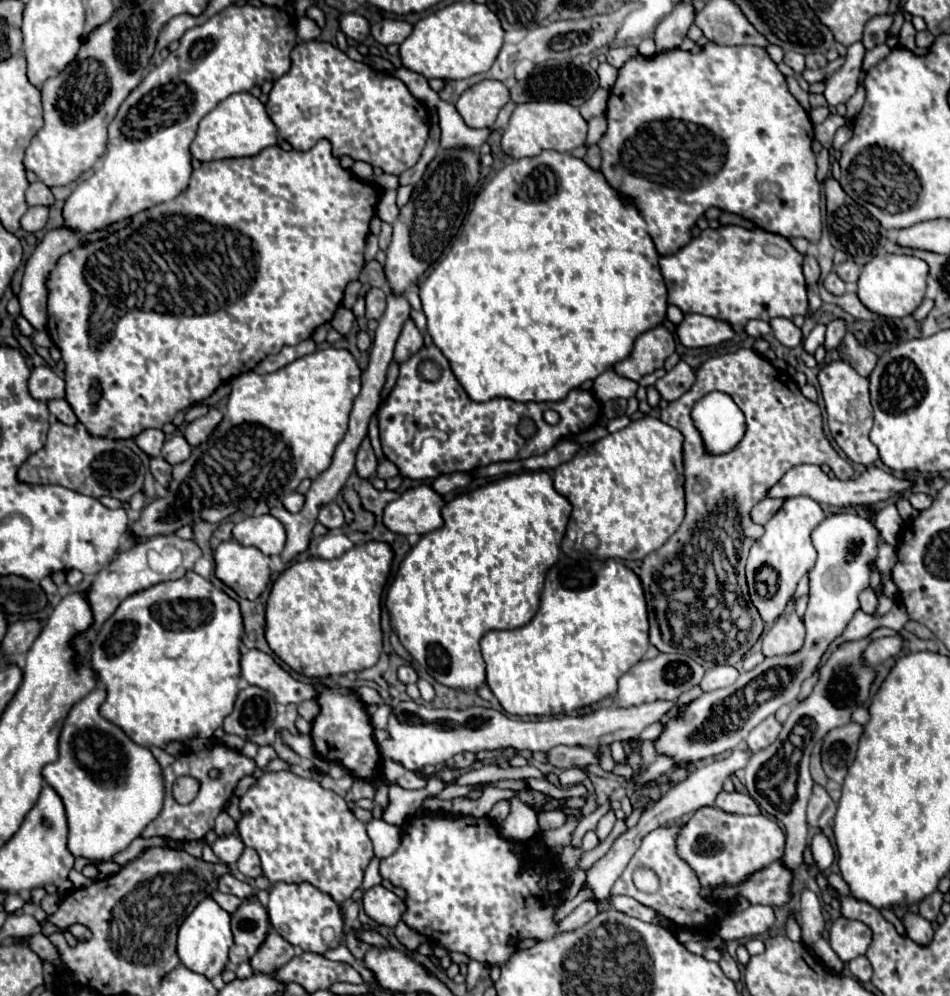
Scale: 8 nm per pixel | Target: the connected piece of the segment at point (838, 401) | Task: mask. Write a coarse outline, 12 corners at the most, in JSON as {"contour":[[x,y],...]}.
{"contour":[[848,363],[818,371],[828,429],[850,461],[872,465],[868,379]]}

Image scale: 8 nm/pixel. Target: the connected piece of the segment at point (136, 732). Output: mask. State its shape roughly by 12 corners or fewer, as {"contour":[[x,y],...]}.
{"contour":[[188,571],[130,595],[90,661],[134,743],[212,737],[238,603]]}

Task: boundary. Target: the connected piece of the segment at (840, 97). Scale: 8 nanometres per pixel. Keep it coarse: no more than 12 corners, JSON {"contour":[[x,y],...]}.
{"contour":[[864,45],[848,47],[844,65],[826,83],[828,105],[846,103],[866,77]]}

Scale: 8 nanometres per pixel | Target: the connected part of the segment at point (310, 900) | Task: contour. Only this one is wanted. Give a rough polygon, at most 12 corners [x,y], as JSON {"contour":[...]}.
{"contour":[[276,883],[272,927],[302,951],[324,953],[320,933],[344,937],[340,905],[310,883]]}

